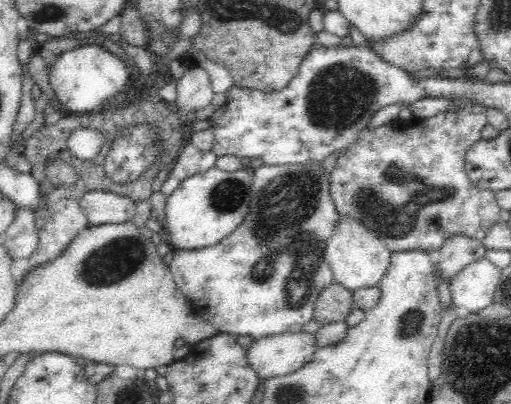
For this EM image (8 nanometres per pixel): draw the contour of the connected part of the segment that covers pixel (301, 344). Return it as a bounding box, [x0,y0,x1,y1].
[245,331,313,380]

